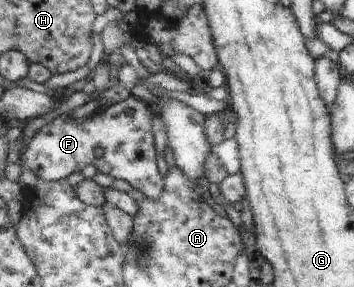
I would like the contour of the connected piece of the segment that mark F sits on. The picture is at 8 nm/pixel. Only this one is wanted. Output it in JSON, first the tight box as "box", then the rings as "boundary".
{"box":[18,96,165,198],"boundary":[[[129,96],[91,116],[73,118],[73,112],[61,114],[44,125],[31,138],[18,138],[18,154],[21,162],[45,182],[68,180],[87,166],[94,166],[97,172],[129,182],[145,197],[161,198],[165,178],[157,166],[157,150],[153,136],[154,108],[140,98]]]}

